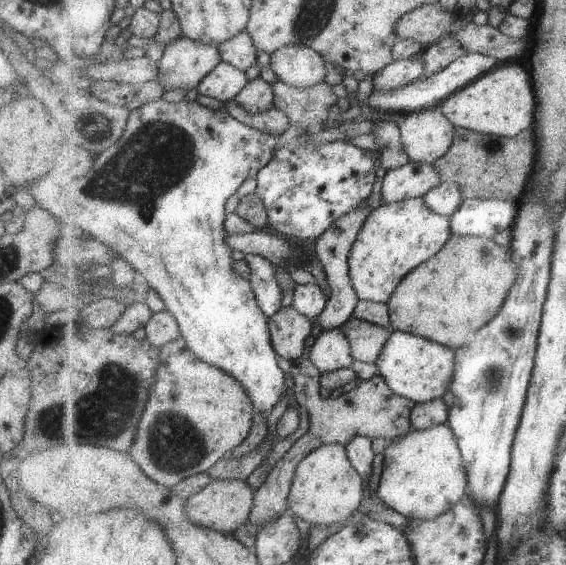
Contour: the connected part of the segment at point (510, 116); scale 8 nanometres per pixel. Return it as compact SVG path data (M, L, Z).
M500 64L447 98L442 102L441 109L457 127L499 137L517 137L536 120L534 82L532 74L524 66Z

